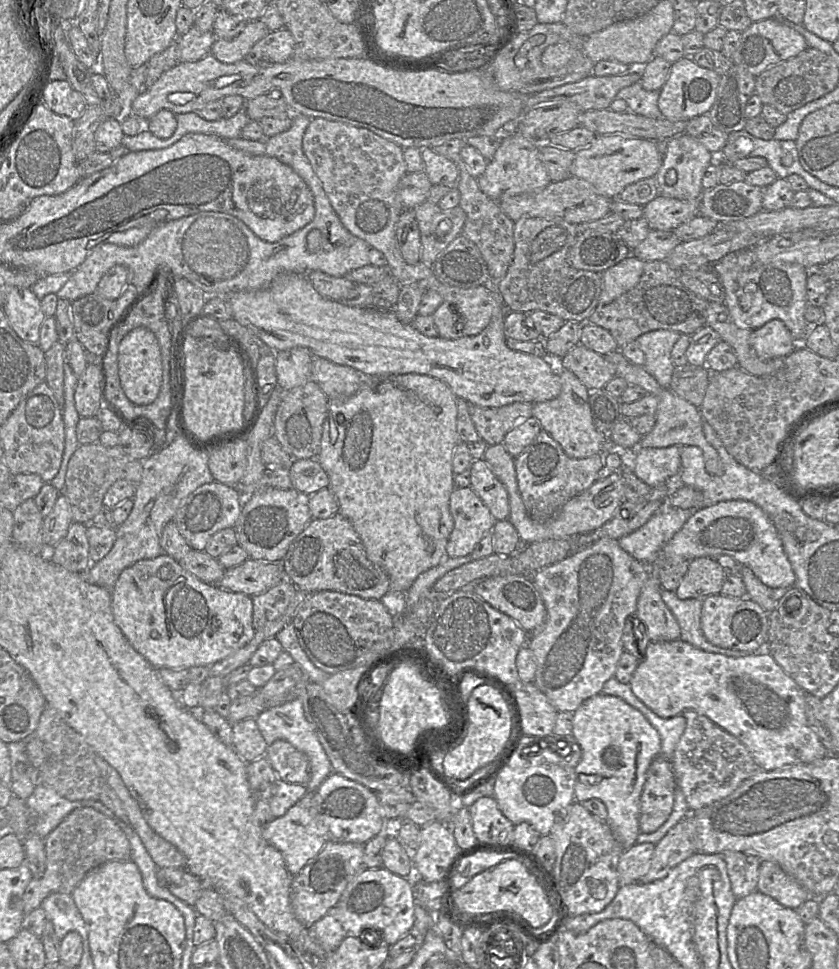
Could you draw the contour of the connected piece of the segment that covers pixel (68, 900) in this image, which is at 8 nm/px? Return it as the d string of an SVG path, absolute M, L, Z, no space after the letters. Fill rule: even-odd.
M51 893L41 903L46 919L53 924L55 934L59 941L70 931L78 932L82 942L89 948L88 934L84 927L84 920L71 896L71 894Z

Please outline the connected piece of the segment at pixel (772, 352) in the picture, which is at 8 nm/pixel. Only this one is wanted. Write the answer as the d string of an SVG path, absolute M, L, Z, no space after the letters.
M778 319L753 331L749 343L760 359L785 358L798 347L789 329Z

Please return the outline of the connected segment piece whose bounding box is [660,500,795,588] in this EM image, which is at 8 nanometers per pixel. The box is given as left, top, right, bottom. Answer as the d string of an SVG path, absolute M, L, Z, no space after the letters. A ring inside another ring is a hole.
M730 500L696 510L660 553L663 559L686 560L717 558L720 555L731 556L750 568L770 588L791 588L795 585L795 573L775 526L767 514L752 502Z

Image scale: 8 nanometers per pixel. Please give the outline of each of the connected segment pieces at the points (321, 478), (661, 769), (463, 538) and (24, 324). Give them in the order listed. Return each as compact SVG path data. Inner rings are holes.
M317 458L294 460L290 478L294 489L309 496L330 485L329 476Z
M663 755L650 764L639 804L639 831L652 833L668 819L675 801L676 780L671 761Z
M471 486L455 488L449 505L454 527L446 546L447 554L449 557L470 555L497 520Z
M13 288L2 303L2 308L14 332L22 340L38 344L40 327L46 315L31 288Z

